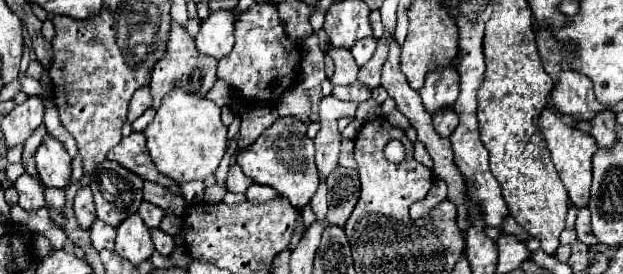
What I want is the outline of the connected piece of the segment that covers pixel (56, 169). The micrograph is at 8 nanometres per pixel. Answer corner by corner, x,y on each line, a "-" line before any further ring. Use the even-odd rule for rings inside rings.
45,135
43,143
35,153
35,161
37,161
39,179
45,187
65,189
69,185
71,157
57,139
53,139
51,135

